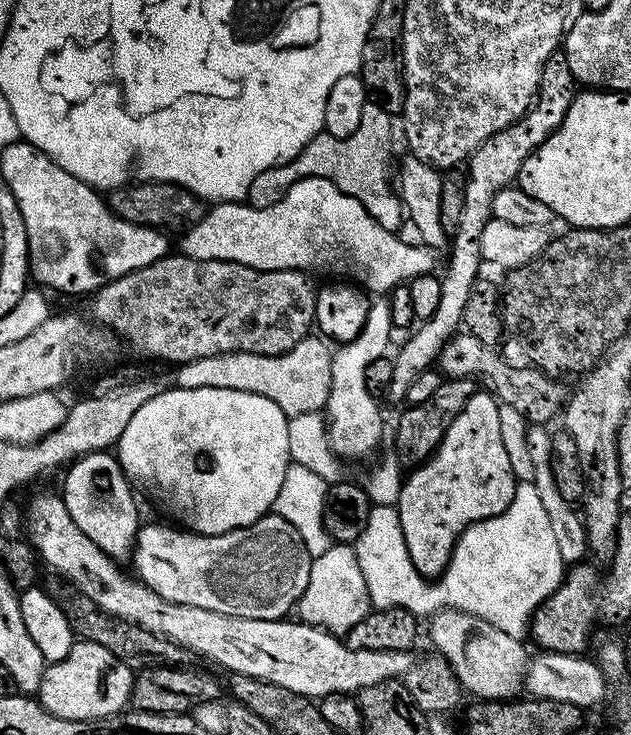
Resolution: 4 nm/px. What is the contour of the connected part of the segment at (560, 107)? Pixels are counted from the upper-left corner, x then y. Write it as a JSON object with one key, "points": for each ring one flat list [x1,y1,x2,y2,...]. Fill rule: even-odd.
{"points":[[557,50,547,60,542,70,540,88,536,98,524,117,515,120,506,130,498,130,498,134,490,134,478,150,474,150,466,161,466,203,462,205,462,219,458,222,458,230,451,233,452,257,448,260,448,269,440,276,442,299,438,302,438,310,430,320,423,321,411,333,412,337,400,348,400,353,394,356,392,365,394,374,386,393,386,399,396,404,408,395,410,386,418,374,429,371,439,361,440,352,445,344,453,339,456,331,461,331,466,310,466,298,470,298,470,290,474,282,481,279,480,264,482,265,482,230,486,230,486,222,492,219,494,194,498,190,513,187,520,179,522,162,562,126,562,118,566,118,566,110,570,110,572,100,578,95,578,82,574,74,570,74,570,62,566,62,563,51]]}

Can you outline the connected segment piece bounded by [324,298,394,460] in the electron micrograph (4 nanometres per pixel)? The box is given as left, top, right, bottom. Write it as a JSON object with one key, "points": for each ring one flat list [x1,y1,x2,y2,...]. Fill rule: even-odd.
{"points":[[386,298,375,299,367,312,362,331,355,339,341,343,333,351,331,360,330,392,325,404,328,446,337,457,360,460,368,456,380,444,384,436,384,420,380,417,377,397,366,389,366,368,371,362,387,355,390,338,394,335],[345,456,345,458,344,458]]}

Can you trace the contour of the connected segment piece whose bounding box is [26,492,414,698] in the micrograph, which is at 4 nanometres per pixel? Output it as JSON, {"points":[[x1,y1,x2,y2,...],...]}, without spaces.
{"points":[[44,492,41,496,34,497,29,502,28,508,26,507,26,531,32,547,36,549,37,557,43,563,45,560,58,575,65,576,69,580,67,583,75,591,90,598,94,606,126,622,142,626,184,648,189,648,197,657,205,656,206,659,213,660,218,667,225,668,225,673,246,674,259,680,274,682,274,686,286,686,286,690,294,690,294,694,319,698,335,692,359,694,366,686,374,686,383,680,400,680,412,669,414,656,411,651,354,650,348,647,339,635,326,632,315,624,297,622,295,619,292,621,292,618,282,620,230,618,226,614,214,614,214,610,202,610,202,606,186,606,178,602,170,602,154,594,154,590,140,583,139,579,127,580,116,566,117,561,107,556,97,544,90,542,90,538,82,534,82,530,78,530,78,522,70,518,64,505,63,495,56,493,55,496,52,492]]}

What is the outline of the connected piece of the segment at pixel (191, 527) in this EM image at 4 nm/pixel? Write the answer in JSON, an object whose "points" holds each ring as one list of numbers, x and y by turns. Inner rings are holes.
{"points":[[170,388,150,398,150,402,146,402,146,406,130,418,126,430,122,430,118,459,129,481,137,489,145,488,173,516,173,521,181,520,176,522,187,531,197,532,200,536,226,534,235,528,253,524,260,516,269,515,290,463,288,421,289,417,270,398,256,393,230,389]]}

